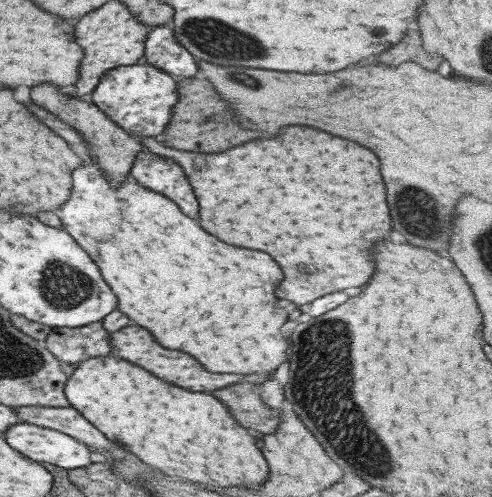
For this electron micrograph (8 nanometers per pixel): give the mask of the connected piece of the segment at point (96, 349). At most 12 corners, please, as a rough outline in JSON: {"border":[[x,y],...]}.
{"border":[[99,320],[55,328],[44,346],[60,362],[109,355]]}

